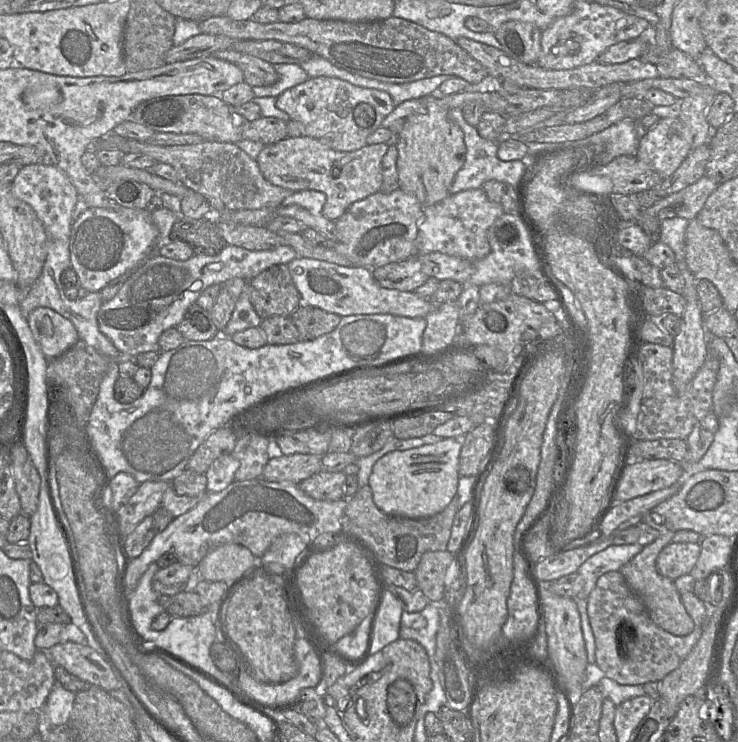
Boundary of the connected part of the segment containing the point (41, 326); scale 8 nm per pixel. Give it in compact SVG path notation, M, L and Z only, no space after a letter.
M35 308L28 314L27 321L48 360L61 356L79 340L73 323L53 309Z

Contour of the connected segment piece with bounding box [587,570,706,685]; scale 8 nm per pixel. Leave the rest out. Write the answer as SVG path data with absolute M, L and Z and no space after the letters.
M619 570L601 575L587 599L587 611L595 637L595 662L604 675L619 684L643 685L661 681L675 670L699 641L706 614L704 602L694 592L682 593L681 600L694 621L693 631L686 636L673 635L657 626Z

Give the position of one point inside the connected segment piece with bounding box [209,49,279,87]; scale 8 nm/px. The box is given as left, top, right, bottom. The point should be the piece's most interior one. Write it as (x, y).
(257, 72)

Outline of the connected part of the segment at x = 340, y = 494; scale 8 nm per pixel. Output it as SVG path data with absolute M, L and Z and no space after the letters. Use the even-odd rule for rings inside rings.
M321 470L299 484L308 496L323 501L334 501L344 498L346 475L343 472Z

